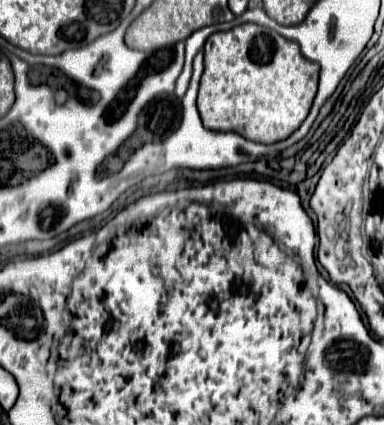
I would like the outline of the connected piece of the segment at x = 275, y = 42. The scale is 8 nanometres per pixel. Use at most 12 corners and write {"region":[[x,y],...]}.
{"region":[[242,23],[204,45],[198,111],[254,143],[294,133],[318,63]]}

